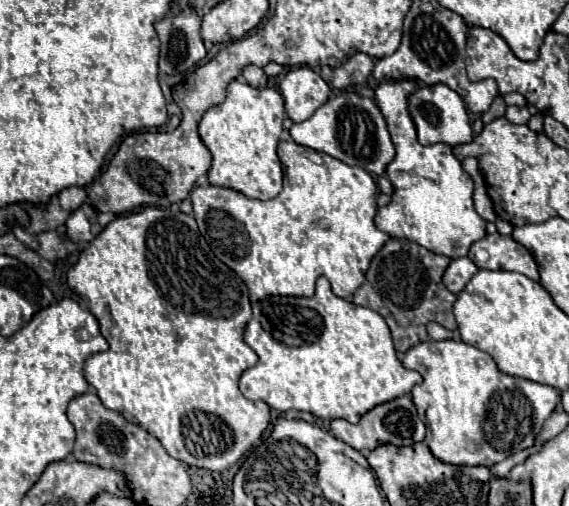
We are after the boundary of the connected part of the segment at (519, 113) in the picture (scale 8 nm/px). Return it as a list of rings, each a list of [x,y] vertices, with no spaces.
[[[507,107],[507,115],[505,115],[511,123],[527,123],[531,113],[527,107]]]

